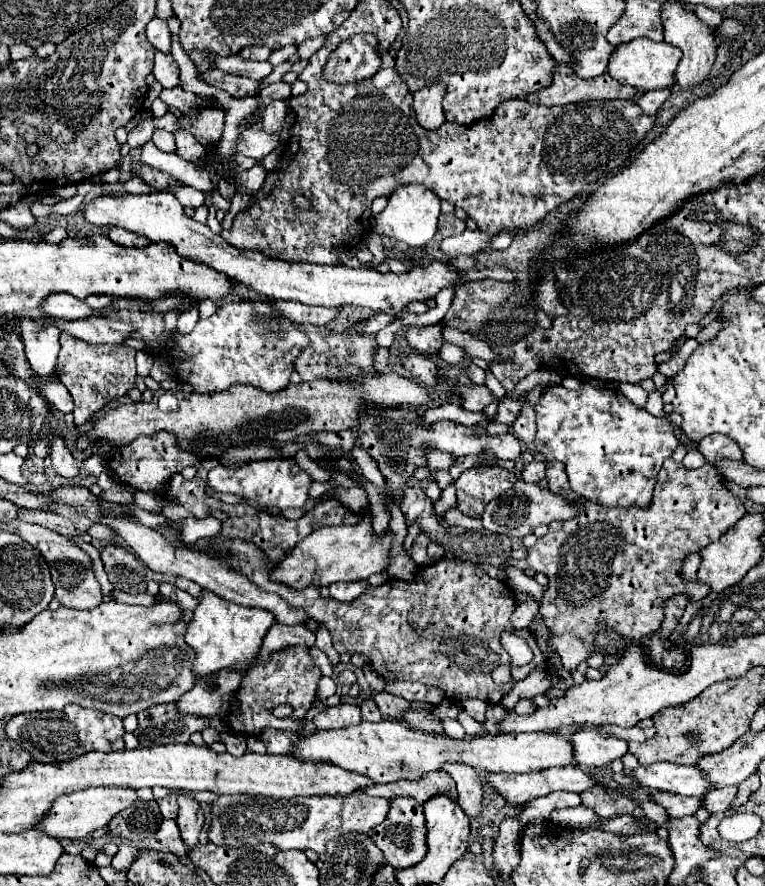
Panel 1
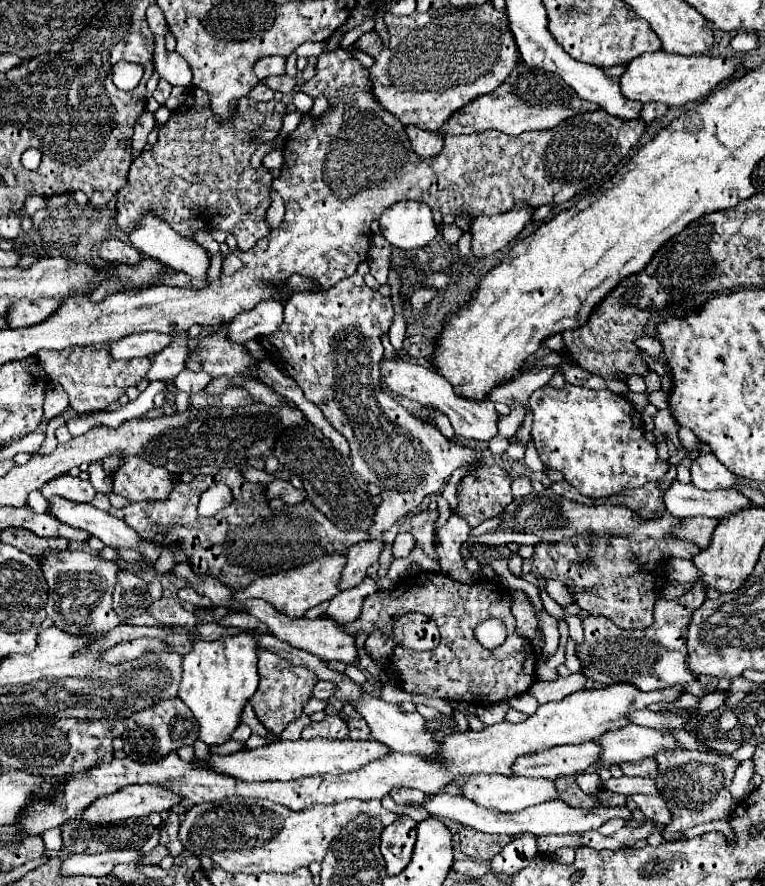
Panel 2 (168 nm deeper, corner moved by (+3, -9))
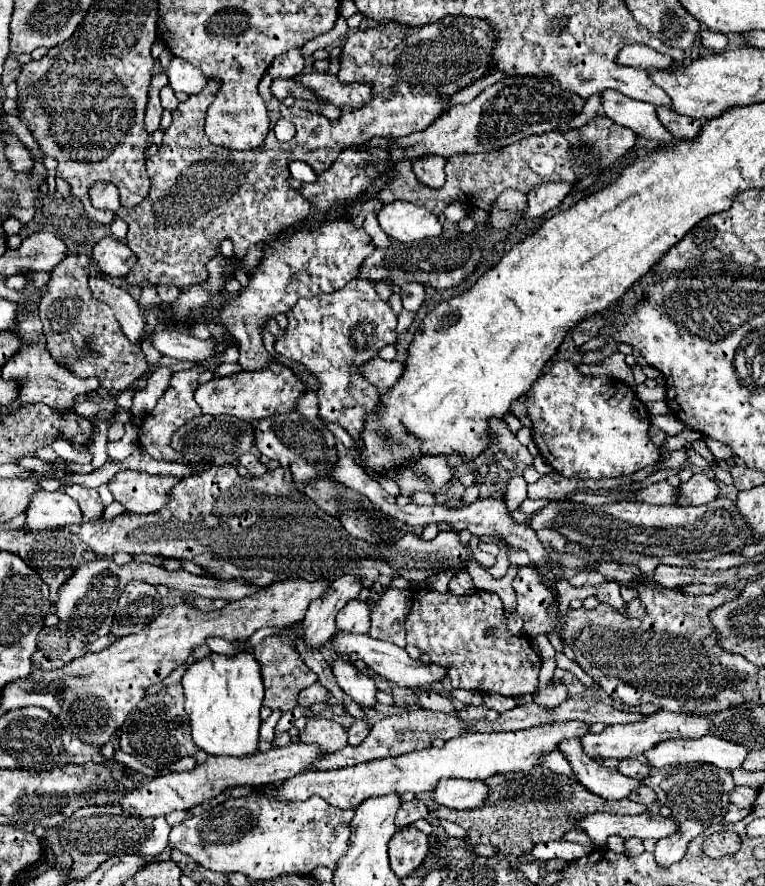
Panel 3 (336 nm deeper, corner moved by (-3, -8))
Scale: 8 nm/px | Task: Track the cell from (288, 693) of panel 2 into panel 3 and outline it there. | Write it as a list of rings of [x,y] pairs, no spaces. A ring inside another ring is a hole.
[[[283,630],[279,636],[269,636],[265,638],[261,644],[255,646],[255,660],[261,664],[261,674],[263,674],[263,684],[265,684],[265,698],[263,698],[263,706],[271,708],[271,710],[281,710],[281,712],[289,712],[297,706],[297,696],[303,688],[311,686],[317,682],[317,674],[313,670],[309,670],[301,656],[295,652],[293,648],[293,634],[289,630]]]

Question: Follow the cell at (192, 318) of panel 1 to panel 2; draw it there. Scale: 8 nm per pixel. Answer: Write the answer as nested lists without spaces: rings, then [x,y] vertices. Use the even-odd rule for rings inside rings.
[[[175,333],[173,337],[173,343],[161,351],[159,355],[153,357],[153,363],[151,363],[151,369],[147,373],[147,379],[149,381],[163,381],[167,383],[167,387],[173,387],[173,379],[185,369],[185,359],[187,359],[187,333]]]

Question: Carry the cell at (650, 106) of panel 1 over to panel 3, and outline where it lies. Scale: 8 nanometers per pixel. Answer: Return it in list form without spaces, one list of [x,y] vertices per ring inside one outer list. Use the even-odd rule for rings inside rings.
[[[657,108],[657,116],[661,120],[661,124],[675,134],[675,138],[683,138],[683,140],[691,140],[699,134],[701,130],[701,122],[695,118],[687,118],[683,114],[675,114],[669,108]]]

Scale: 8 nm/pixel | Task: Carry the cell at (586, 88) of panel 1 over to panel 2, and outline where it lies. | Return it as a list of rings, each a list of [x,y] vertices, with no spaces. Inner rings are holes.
[[[521,65],[513,69],[513,75],[497,87],[497,91],[491,91],[489,95],[481,95],[473,99],[473,103],[467,103],[461,107],[461,111],[455,111],[445,127],[441,127],[441,135],[469,135],[469,133],[481,133],[487,129],[495,129],[507,135],[521,135],[525,131],[541,131],[541,129],[553,129],[557,123],[579,115],[587,111],[597,111],[597,103],[589,103],[575,95],[575,91],[557,75],[533,69],[529,65]]]

